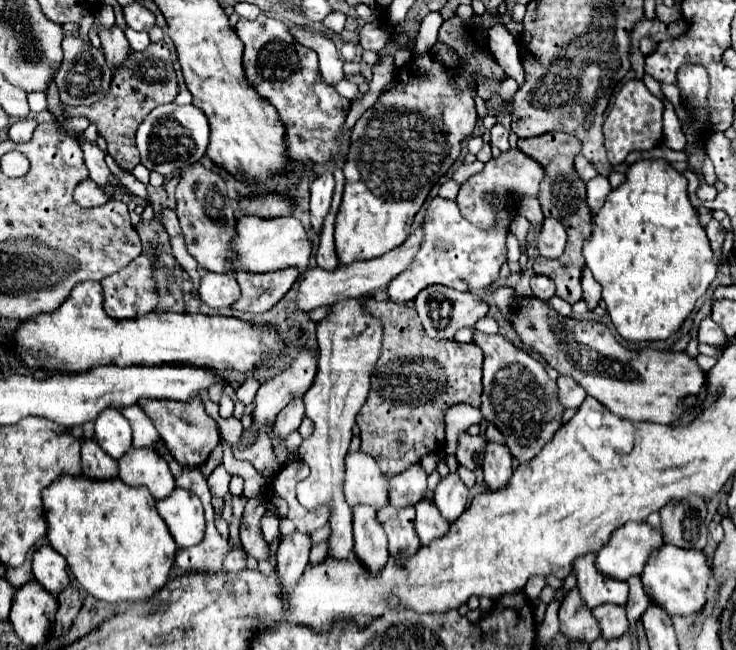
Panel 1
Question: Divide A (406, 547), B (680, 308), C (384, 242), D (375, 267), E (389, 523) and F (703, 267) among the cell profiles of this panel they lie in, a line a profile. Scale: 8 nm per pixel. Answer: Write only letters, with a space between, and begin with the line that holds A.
A E
B F
C
D

